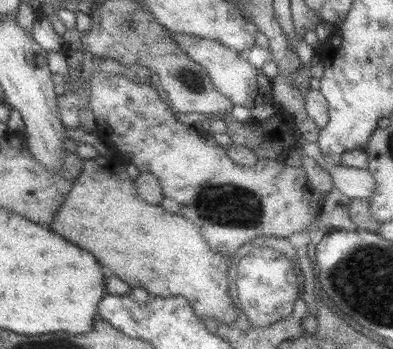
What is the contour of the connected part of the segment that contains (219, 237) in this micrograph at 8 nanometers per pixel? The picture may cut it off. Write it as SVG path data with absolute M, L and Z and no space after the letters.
M104 73L78 77L78 81L88 89L88 109L94 115L97 133L107 139L120 137L121 141L115 143L115 147L119 151L127 149L127 153L121 155L129 159L129 164L134 165L137 173L153 173L153 177L157 177L161 193L180 205L180 214L200 228L207 245L217 253L234 254L243 244L260 235L287 238L292 233L304 231L320 215L321 198L312 189L301 167L289 167L279 158L259 158L251 167L236 165L210 133L187 124L172 109L154 82L150 82L149 86L135 83L123 75Z

